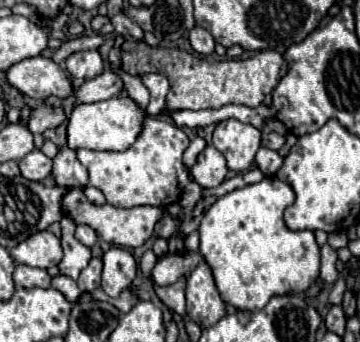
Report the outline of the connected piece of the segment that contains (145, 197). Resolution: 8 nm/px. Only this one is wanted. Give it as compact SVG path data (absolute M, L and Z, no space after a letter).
M147 116L141 136L123 152L77 150L77 160L89 170L89 184L99 188L111 206L159 206L167 208L181 200L185 186L191 182L189 168L183 164L183 152L189 146L187 134L171 120Z

